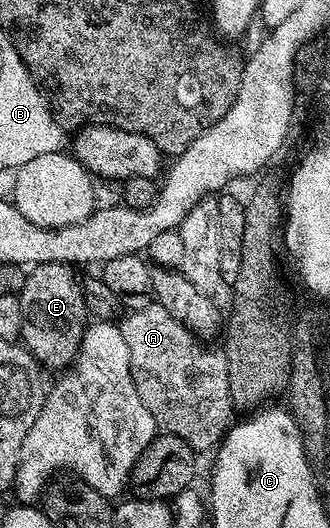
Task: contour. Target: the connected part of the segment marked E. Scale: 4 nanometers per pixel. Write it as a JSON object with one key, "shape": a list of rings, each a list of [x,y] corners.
{"shape":[[[37,263],[27,271],[25,285],[18,293],[19,308],[21,309],[21,329],[19,339],[22,346],[30,351],[40,368],[47,367],[55,373],[70,367],[75,355],[79,352],[79,342],[85,333],[89,322],[87,306],[83,300],[83,288],[80,276],[75,276],[76,268],[66,263]]]}

